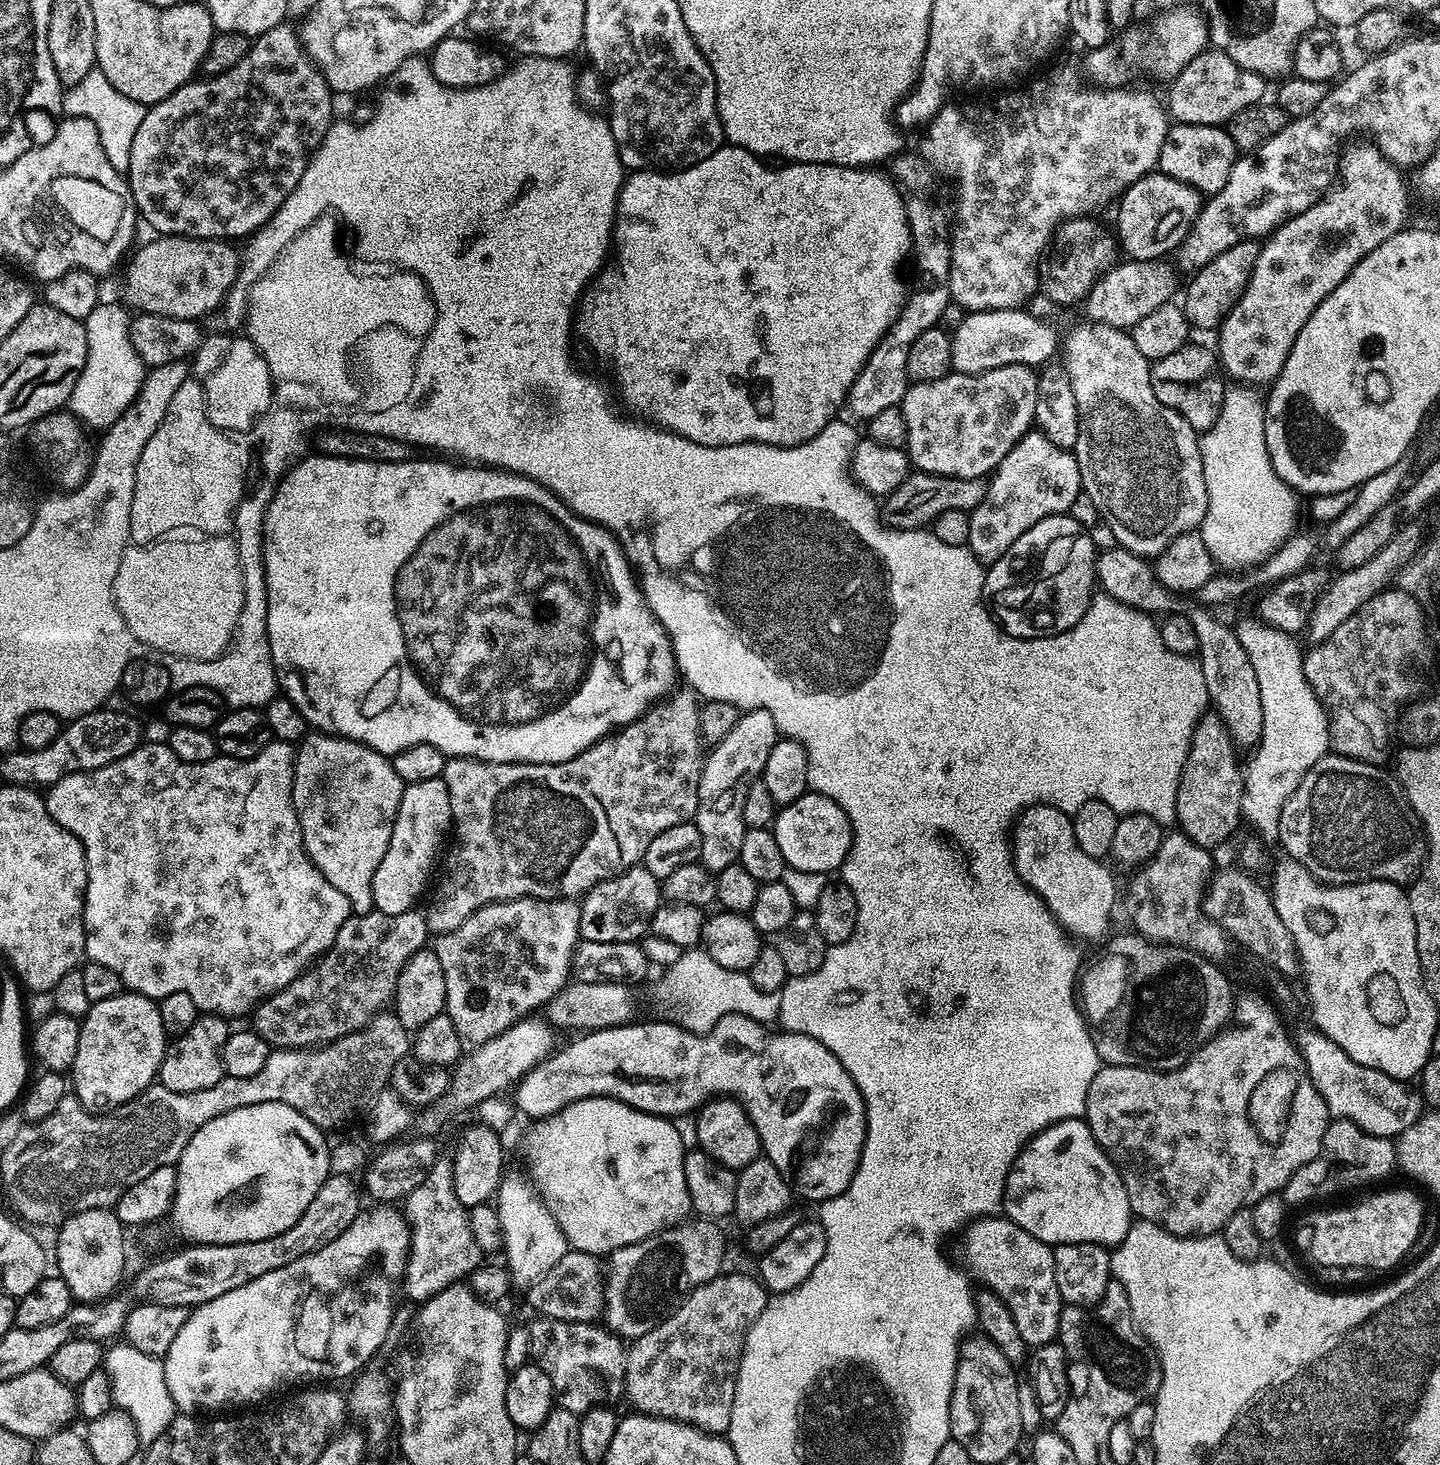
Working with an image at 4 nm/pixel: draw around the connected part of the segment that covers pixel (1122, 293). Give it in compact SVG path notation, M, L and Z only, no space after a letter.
M1125 259L1123 263L1113 263L1084 297L1082 308L1091 323L1131 330L1135 324L1142 322L1142 318L1146 318L1146 314L1171 301L1174 290L1173 269L1164 266L1163 259Z

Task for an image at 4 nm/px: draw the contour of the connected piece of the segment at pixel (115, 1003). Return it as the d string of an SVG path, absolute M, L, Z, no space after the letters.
M125 990L114 998L106 998L92 1005L80 1020L78 1054L74 1054L74 1062L70 1069L71 1091L80 1099L80 1105L89 1114L107 1114L113 1108L120 1108L152 1087L160 1074L165 1047L166 1033L157 1001L131 990Z

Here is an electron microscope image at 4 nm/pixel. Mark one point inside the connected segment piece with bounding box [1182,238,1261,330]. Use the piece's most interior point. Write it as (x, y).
(1214, 288)

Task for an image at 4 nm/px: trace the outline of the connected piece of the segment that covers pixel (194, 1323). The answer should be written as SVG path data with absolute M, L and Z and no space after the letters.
M376 1206L373 1212L361 1210L354 1218L354 1222L350 1222L350 1226L346 1226L342 1234L326 1242L316 1251L295 1258L278 1270L270 1270L270 1274L262 1274L262 1278L254 1278L254 1282L246 1282L246 1286L238 1286L238 1290L226 1290L226 1294L218 1294L218 1298L205 1304L198 1304L191 1309L182 1330L178 1330L174 1342L170 1342L170 1350L162 1357L166 1386L177 1409L184 1414L196 1414L200 1412L199 1408L228 1408L231 1404L252 1404L255 1400L262 1399L267 1392L274 1391L280 1383L296 1384L299 1380L330 1382L326 1380L340 1380L343 1376L352 1375L355 1377L364 1368L363 1364L370 1363L372 1355L383 1346L388 1330L392 1326L392 1283L395 1280L397 1283L401 1279L403 1264L408 1260L407 1245L410 1236L408 1223L398 1215L397 1209L395 1212L392 1208L395 1207Z

